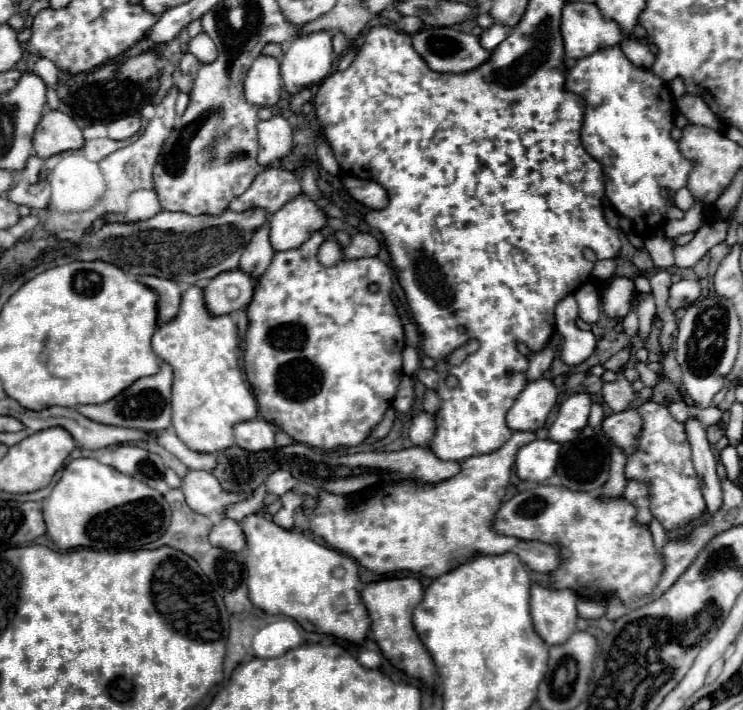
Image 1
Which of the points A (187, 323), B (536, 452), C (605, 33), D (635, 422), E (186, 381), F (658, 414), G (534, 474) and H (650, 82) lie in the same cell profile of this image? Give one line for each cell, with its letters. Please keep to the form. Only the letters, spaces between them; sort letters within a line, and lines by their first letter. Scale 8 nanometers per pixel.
A E
B G
C
D
F
H

